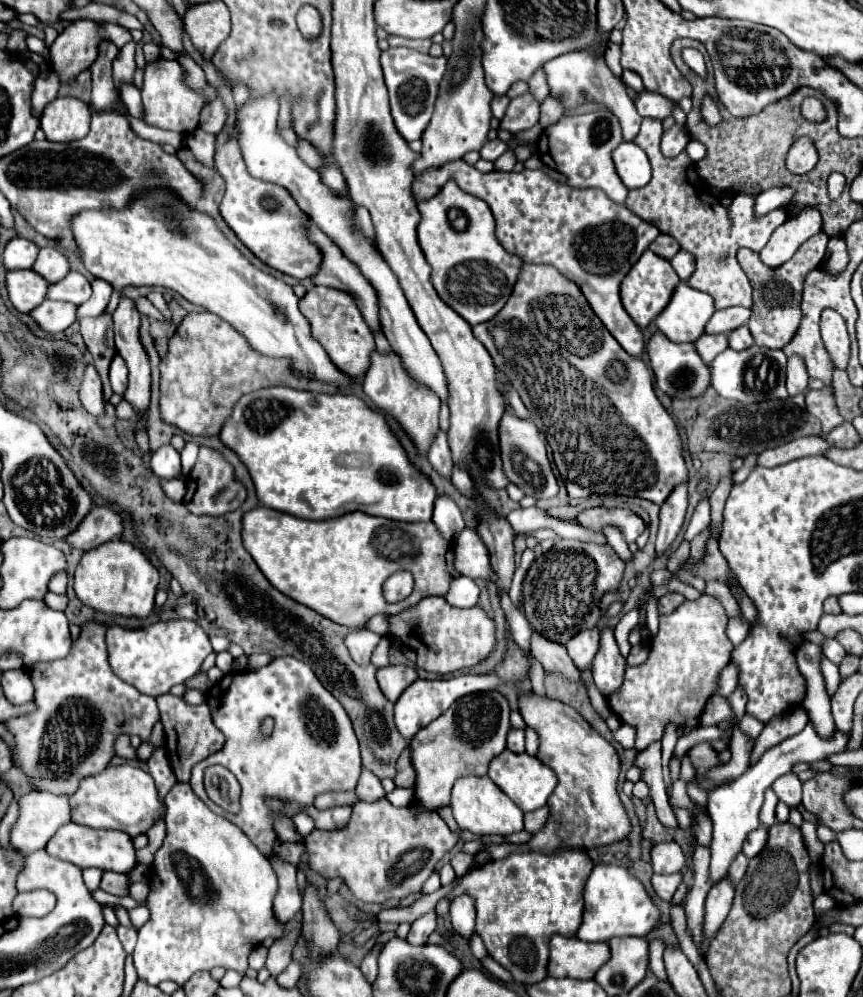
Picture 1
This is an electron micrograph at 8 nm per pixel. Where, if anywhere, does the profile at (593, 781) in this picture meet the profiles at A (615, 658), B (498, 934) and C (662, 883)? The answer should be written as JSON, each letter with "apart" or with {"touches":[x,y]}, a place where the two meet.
{"A":"apart","B":{"touches":[539,852]},"C":"apart"}

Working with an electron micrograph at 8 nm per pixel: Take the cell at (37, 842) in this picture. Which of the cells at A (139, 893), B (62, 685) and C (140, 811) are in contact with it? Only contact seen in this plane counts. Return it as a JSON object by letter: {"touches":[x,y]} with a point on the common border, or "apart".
{"A":"apart","B":{"touches":[49,792]},"C":{"touches":[70,808]}}

